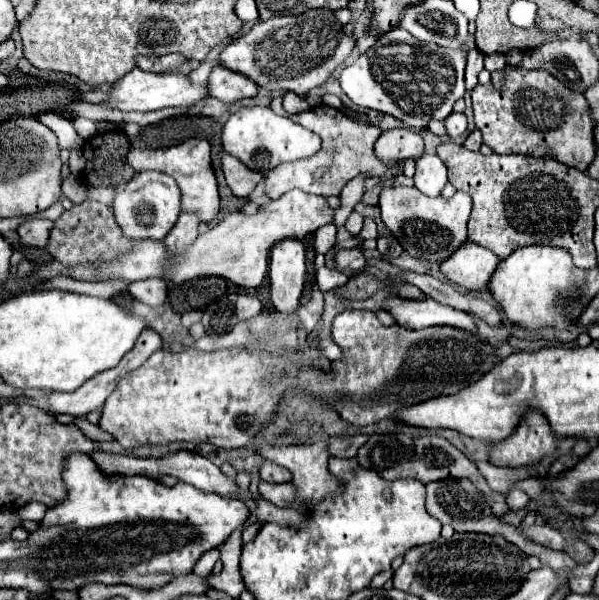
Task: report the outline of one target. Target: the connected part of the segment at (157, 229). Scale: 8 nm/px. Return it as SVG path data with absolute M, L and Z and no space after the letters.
M159 171L135 173L133 179L115 195L113 199L115 221L121 231L131 239L165 239L165 235L177 223L181 213L179 207L179 187L173 177L167 177Z

